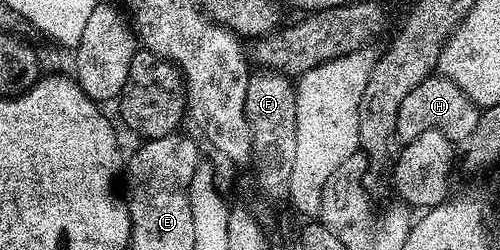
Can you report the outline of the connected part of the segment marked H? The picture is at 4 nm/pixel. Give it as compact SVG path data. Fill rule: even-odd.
M431 75L422 80L402 99L395 121L396 140L405 145L426 130L437 130L454 143L464 142L476 129L481 110L468 94L441 75Z

